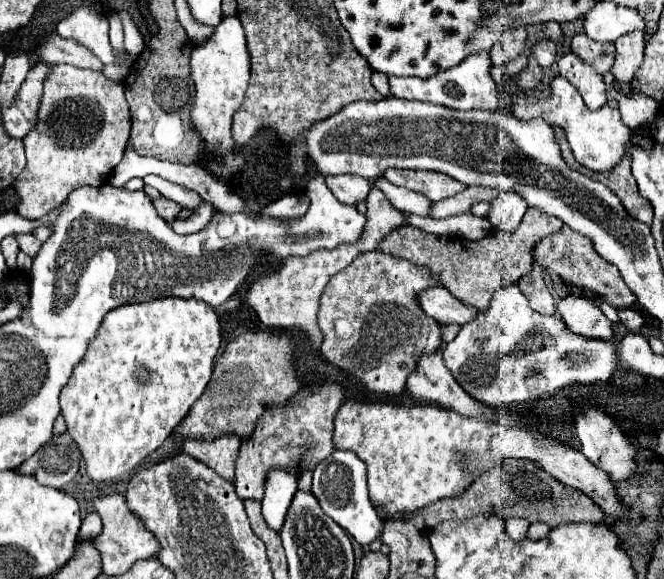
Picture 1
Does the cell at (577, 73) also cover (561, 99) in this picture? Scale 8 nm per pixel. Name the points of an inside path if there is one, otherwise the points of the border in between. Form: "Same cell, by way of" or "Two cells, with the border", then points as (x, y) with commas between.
Two cells, with the border (560, 74), (575, 85), (583, 96), (585, 105), (591, 111), (597, 111), (597, 109), (607, 104)

